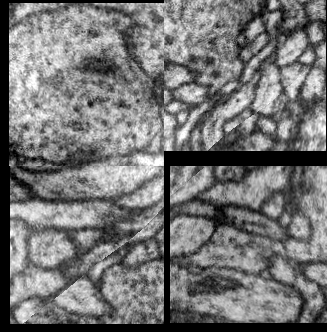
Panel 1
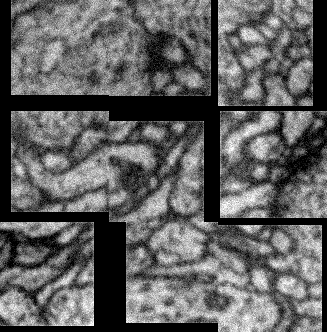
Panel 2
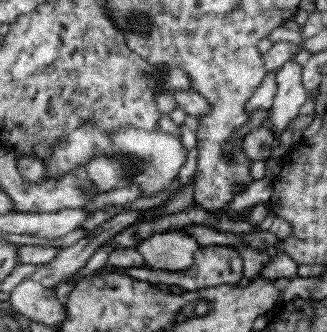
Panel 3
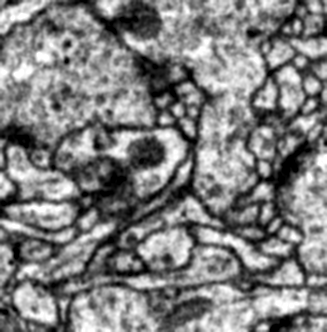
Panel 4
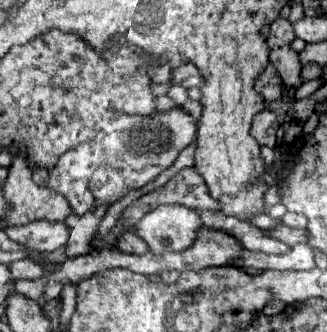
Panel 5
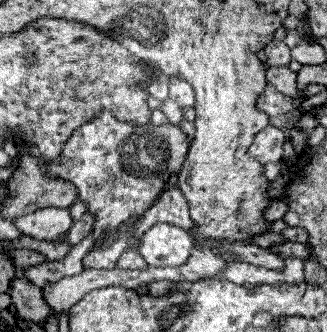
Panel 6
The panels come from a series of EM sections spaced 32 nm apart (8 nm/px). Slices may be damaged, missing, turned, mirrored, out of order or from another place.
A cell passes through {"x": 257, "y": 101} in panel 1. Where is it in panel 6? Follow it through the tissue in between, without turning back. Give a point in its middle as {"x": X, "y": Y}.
{"x": 282, "y": 79}

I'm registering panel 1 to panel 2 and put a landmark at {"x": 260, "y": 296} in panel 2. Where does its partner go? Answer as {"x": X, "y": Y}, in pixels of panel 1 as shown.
{"x": 279, "y": 283}

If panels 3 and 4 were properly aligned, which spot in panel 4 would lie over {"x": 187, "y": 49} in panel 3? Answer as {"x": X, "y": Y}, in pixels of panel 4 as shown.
{"x": 192, "y": 44}

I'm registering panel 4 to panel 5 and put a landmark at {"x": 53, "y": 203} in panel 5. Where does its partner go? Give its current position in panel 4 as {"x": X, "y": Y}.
{"x": 55, "y": 183}

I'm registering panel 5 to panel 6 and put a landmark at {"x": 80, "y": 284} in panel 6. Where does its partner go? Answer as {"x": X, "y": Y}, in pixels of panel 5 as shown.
{"x": 87, "y": 264}

